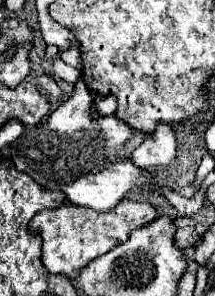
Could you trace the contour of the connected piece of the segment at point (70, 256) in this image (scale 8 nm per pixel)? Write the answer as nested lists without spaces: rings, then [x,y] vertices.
[[[121,199],[113,211],[103,211],[103,213],[65,203],[57,209],[39,211],[33,217],[33,221],[29,221],[29,231],[43,239],[43,255],[41,255],[43,267],[49,273],[77,279],[83,267],[87,267],[99,255],[125,243],[133,229],[147,225],[151,219],[155,219],[155,215],[157,213],[149,203],[139,203],[131,199]]]

